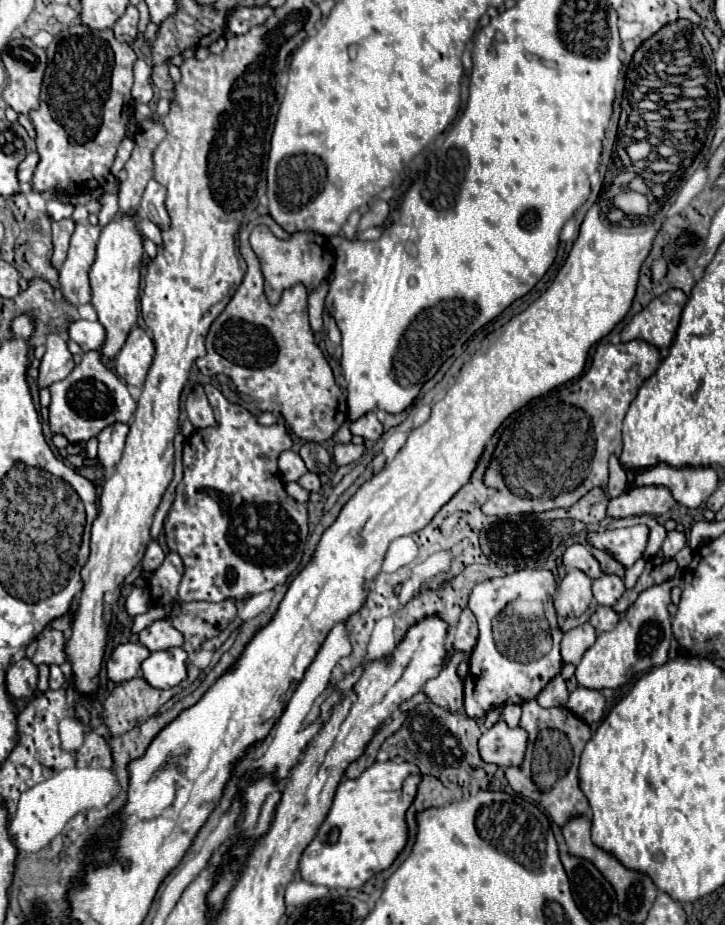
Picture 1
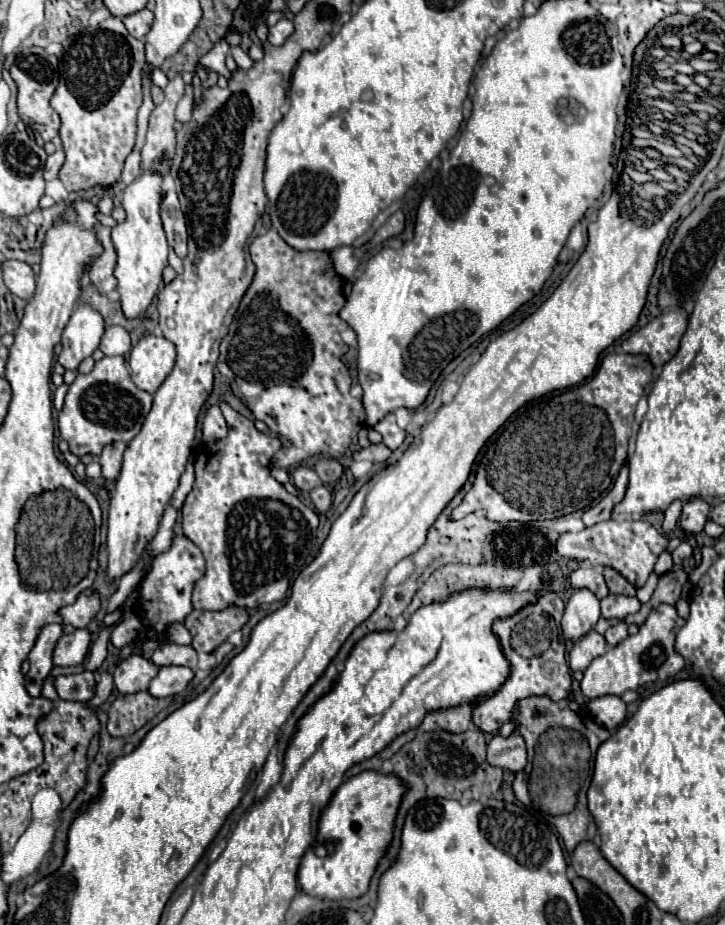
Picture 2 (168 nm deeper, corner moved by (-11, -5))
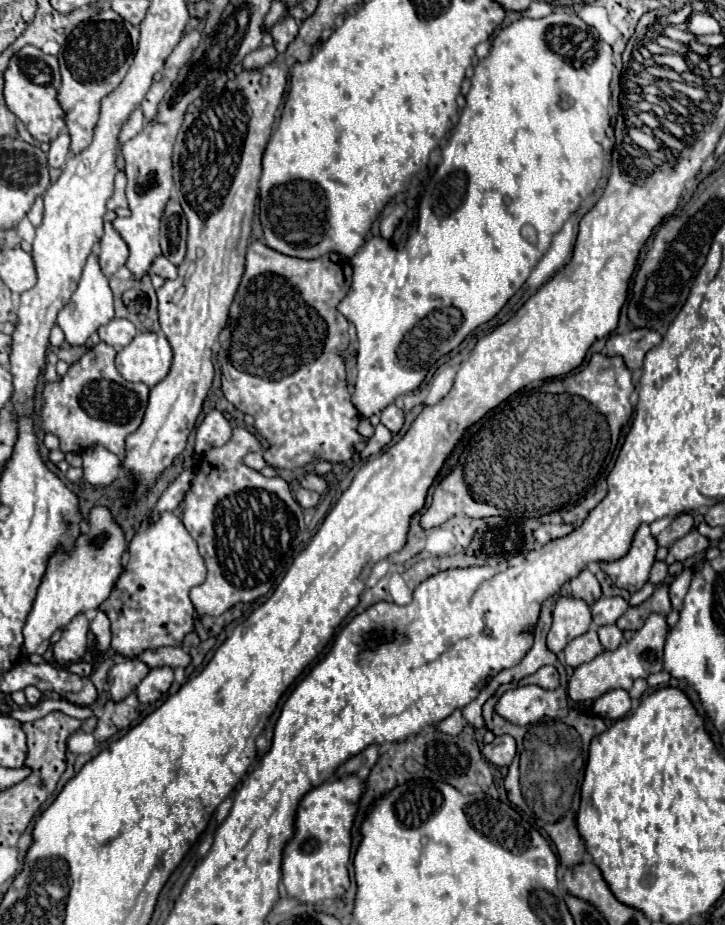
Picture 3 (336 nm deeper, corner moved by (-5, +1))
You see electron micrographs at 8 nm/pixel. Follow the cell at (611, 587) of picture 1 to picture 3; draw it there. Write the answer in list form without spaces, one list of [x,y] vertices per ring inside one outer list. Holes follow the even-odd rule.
[[[602,596],[600,600],[596,600],[596,604],[590,606],[592,612],[592,622],[596,626],[608,626],[608,624],[616,624],[616,620],[628,610],[628,602],[620,596],[614,598],[606,598]]]

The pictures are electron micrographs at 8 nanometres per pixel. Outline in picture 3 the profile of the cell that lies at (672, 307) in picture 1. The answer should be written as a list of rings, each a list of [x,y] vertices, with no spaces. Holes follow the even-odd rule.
[[[648,328],[630,330],[626,334],[616,334],[616,336],[608,338],[606,354],[608,356],[620,356],[624,360],[626,368],[638,370],[638,368],[642,368],[646,352],[650,348],[658,346],[660,340],[662,340],[662,336],[654,330],[648,330]]]

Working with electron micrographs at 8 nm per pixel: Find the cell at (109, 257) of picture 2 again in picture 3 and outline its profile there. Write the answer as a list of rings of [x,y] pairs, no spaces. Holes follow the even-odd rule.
[[[110,222],[104,224],[104,236],[100,242],[100,266],[104,274],[112,276],[114,268],[118,270],[128,260],[128,244],[122,236],[112,228]]]

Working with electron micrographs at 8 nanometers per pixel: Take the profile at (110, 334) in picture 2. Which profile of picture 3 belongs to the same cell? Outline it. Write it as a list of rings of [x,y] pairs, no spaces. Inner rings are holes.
[[[114,318],[106,326],[100,326],[98,334],[100,334],[102,342],[106,342],[106,344],[110,344],[114,348],[124,348],[124,346],[128,346],[132,342],[132,338],[138,334],[138,330],[130,320]]]

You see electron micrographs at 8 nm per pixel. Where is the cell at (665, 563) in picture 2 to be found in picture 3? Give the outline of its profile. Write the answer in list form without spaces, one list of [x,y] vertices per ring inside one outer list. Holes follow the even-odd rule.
[[[654,562],[652,572],[650,572],[650,582],[658,586],[658,584],[666,582],[666,578],[668,578],[668,566],[664,562]]]

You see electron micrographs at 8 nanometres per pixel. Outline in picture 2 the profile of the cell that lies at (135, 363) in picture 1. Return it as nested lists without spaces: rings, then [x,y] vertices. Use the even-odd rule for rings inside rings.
[[[144,336],[130,352],[130,376],[132,382],[148,392],[154,394],[164,378],[170,374],[176,360],[174,344],[162,336]]]

